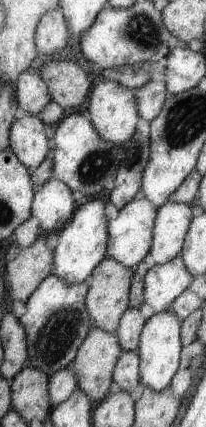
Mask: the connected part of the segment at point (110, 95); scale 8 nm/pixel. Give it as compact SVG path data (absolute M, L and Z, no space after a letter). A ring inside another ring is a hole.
M112 79L97 84L87 112L103 138L122 145L133 136L140 118L137 94L137 89L130 89Z

